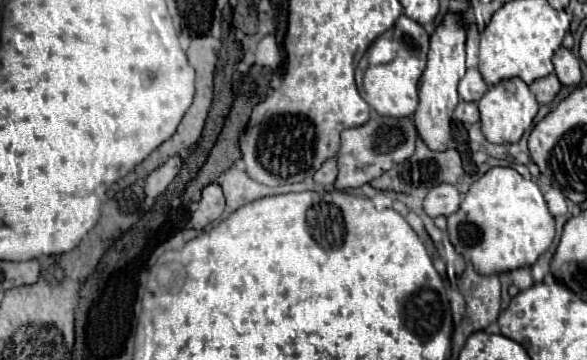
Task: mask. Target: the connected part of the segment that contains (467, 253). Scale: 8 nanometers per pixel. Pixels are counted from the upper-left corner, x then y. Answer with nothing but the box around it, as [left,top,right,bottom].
[446,167,554,275]

